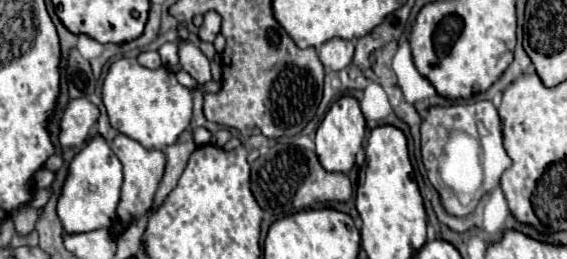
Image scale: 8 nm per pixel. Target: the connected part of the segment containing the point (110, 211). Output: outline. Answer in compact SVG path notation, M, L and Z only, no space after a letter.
M93 133L87 145L71 159L67 167L67 177L57 201L57 215L67 233L85 233L103 227L111 227L115 221L115 207L119 201L123 185L123 167L117 155L111 151L109 143Z

